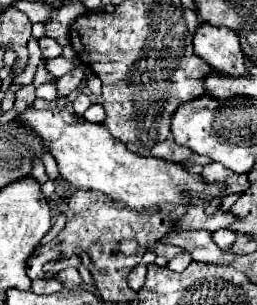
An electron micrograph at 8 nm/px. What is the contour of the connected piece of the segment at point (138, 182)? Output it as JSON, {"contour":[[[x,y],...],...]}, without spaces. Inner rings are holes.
{"contour":[[[29,108],[25,114],[17,118],[25,126],[29,126],[33,132],[37,132],[43,138],[43,146],[53,154],[53,158],[59,164],[59,174],[71,182],[75,188],[83,190],[97,190],[109,196],[115,202],[123,202],[135,212],[147,210],[147,208],[161,208],[165,204],[185,204],[187,212],[173,222],[175,230],[221,230],[231,228],[237,218],[219,206],[215,214],[207,214],[209,200],[207,198],[193,198],[193,194],[207,194],[207,196],[219,196],[221,190],[225,190],[225,184],[213,184],[205,182],[197,174],[189,174],[181,164],[159,160],[159,158],[143,158],[139,154],[127,152],[121,140],[115,140],[107,128],[99,124],[91,124],[87,120],[77,120],[75,114],[67,110],[35,110]]]}

